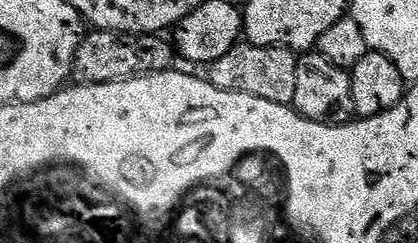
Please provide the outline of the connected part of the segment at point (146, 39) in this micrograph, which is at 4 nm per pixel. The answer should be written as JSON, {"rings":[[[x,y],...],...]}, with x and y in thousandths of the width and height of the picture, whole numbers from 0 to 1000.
{"rings":[[[222,123],[196,144],[194,185],[179,222],[172,325],[187,350],[263,346],[278,329],[313,329],[333,313],[356,313],[364,296],[400,296],[416,276],[419,198],[392,144],[330,148],[316,132],[246,132]]]}

